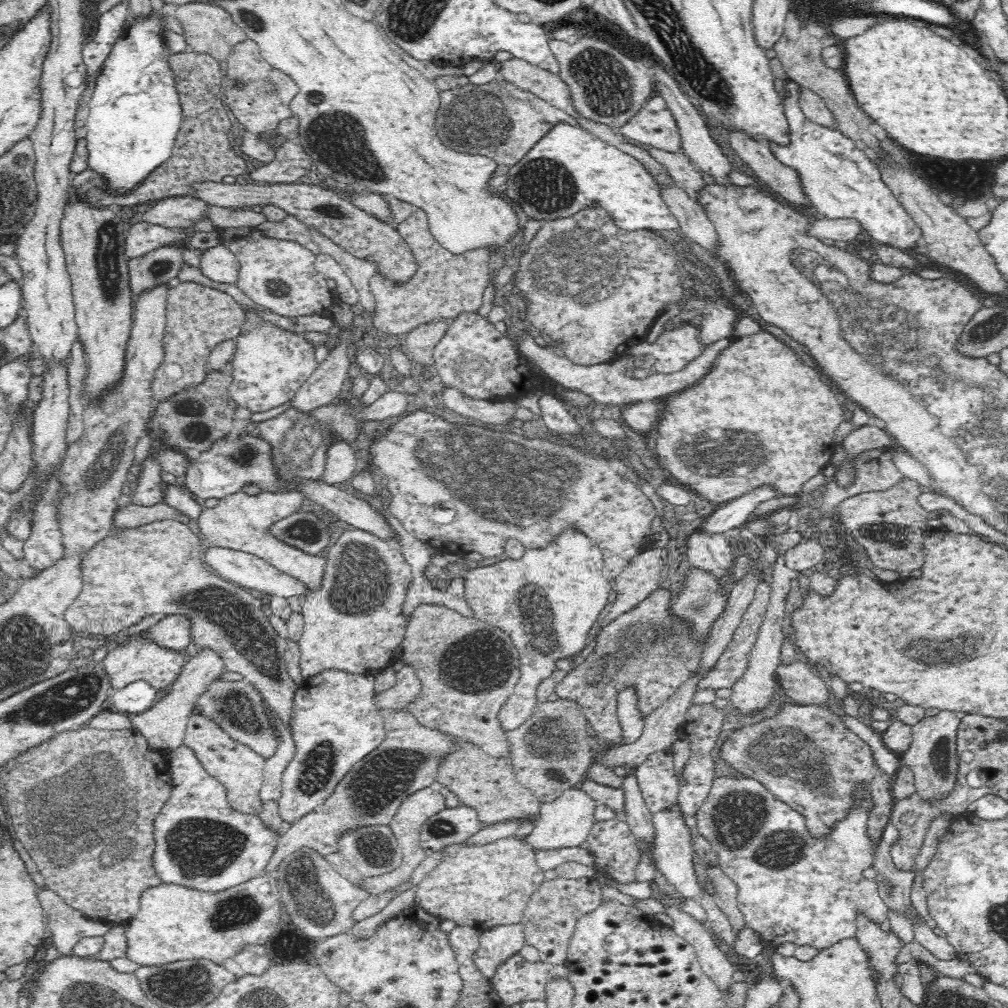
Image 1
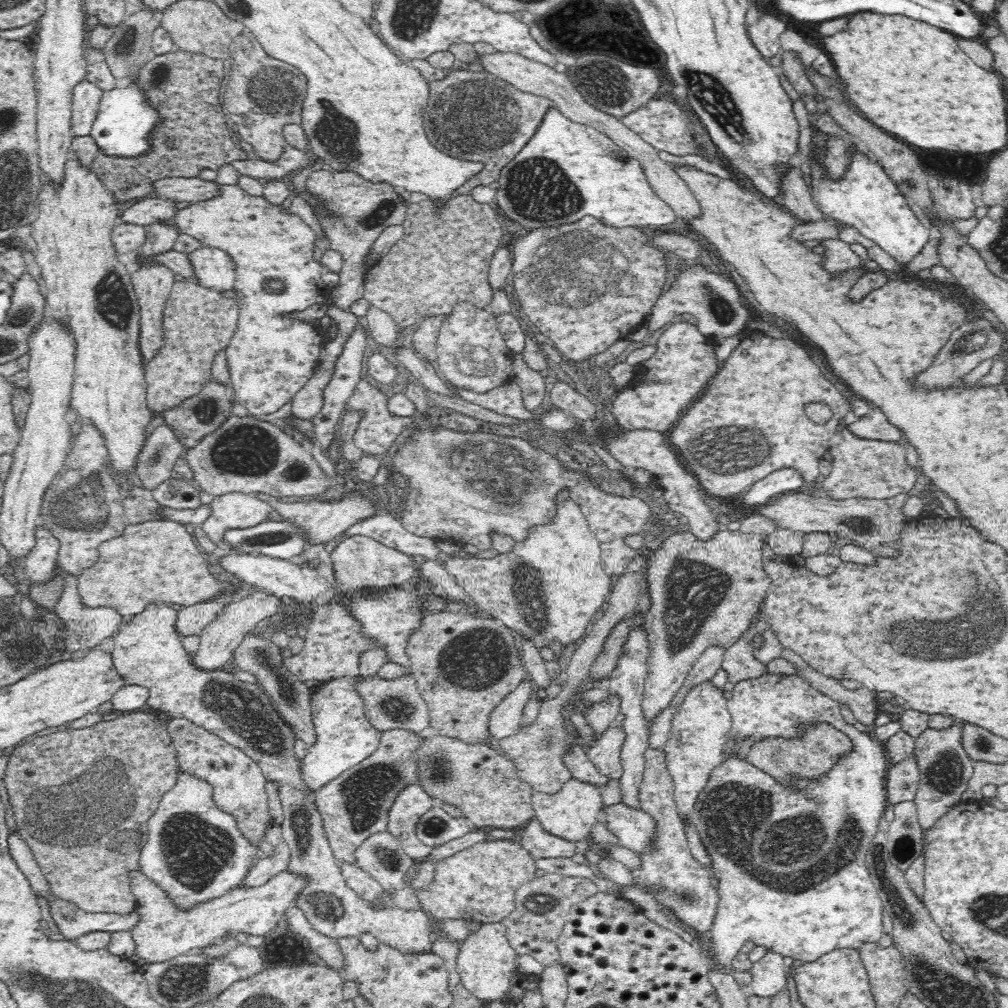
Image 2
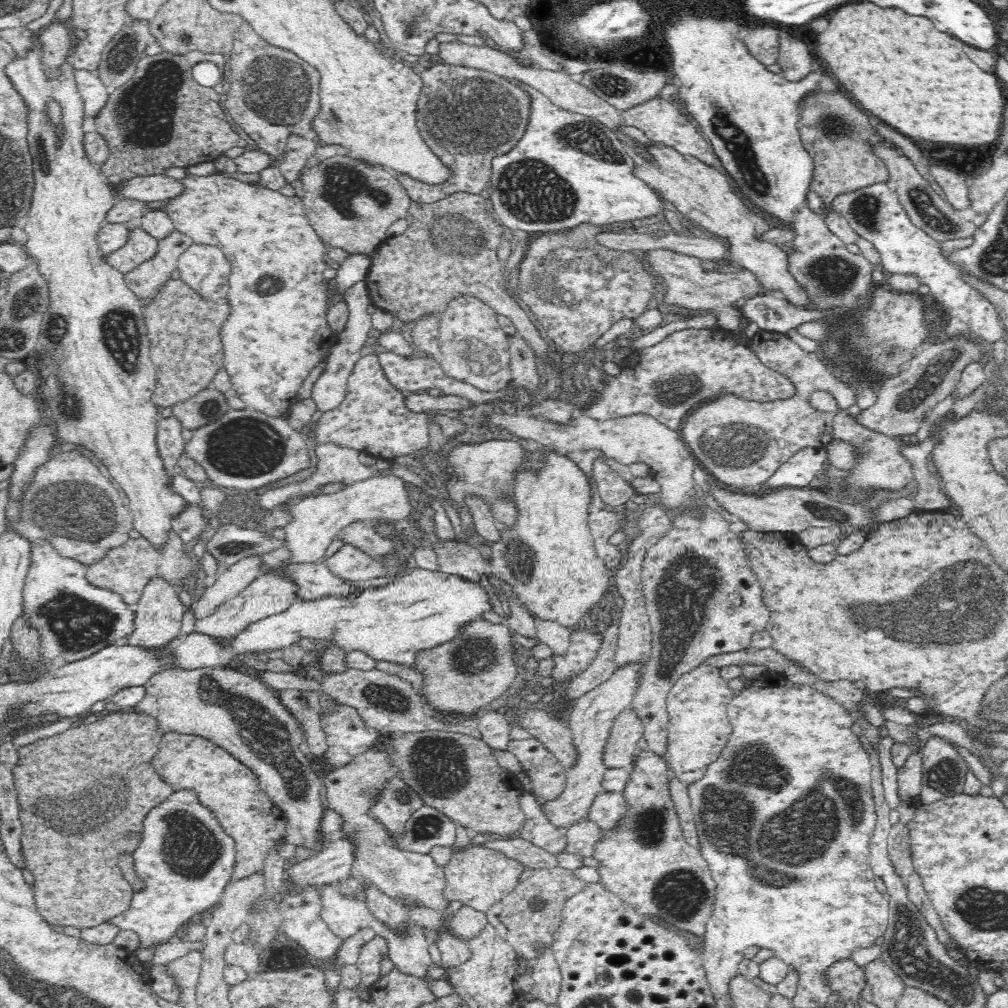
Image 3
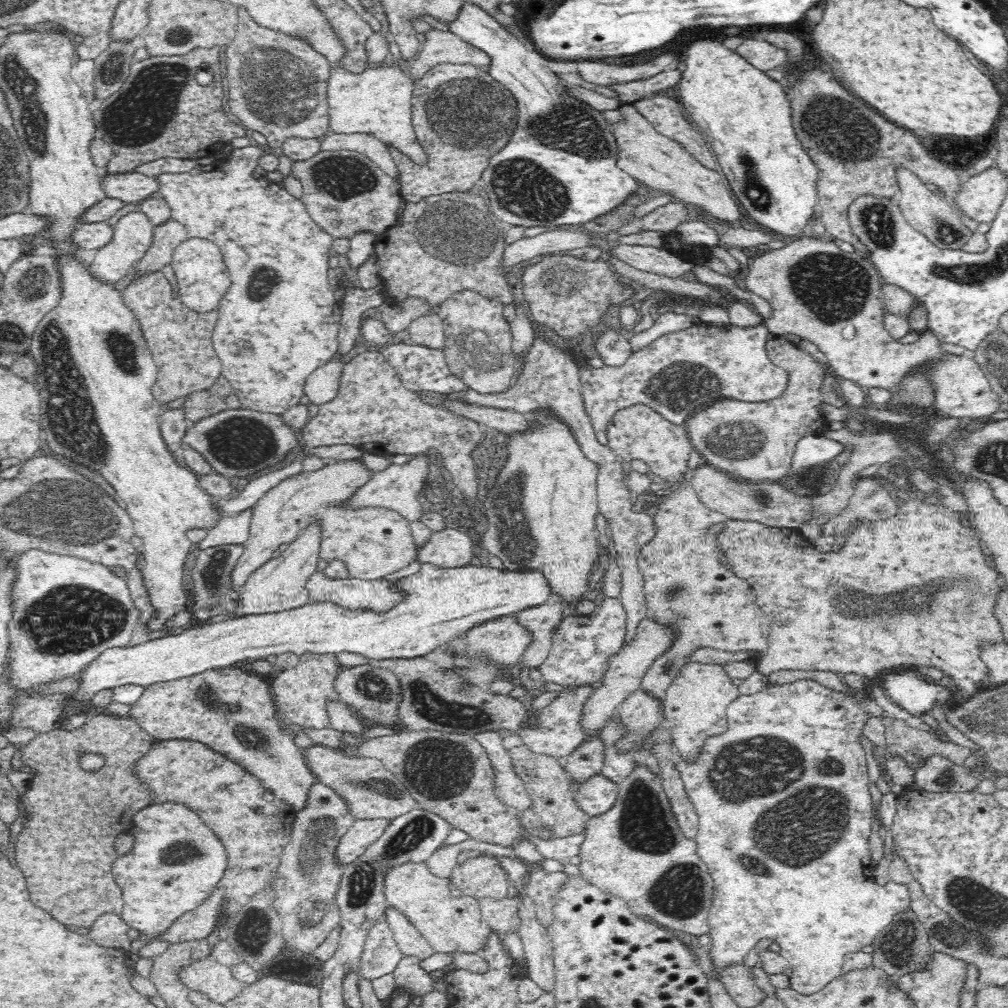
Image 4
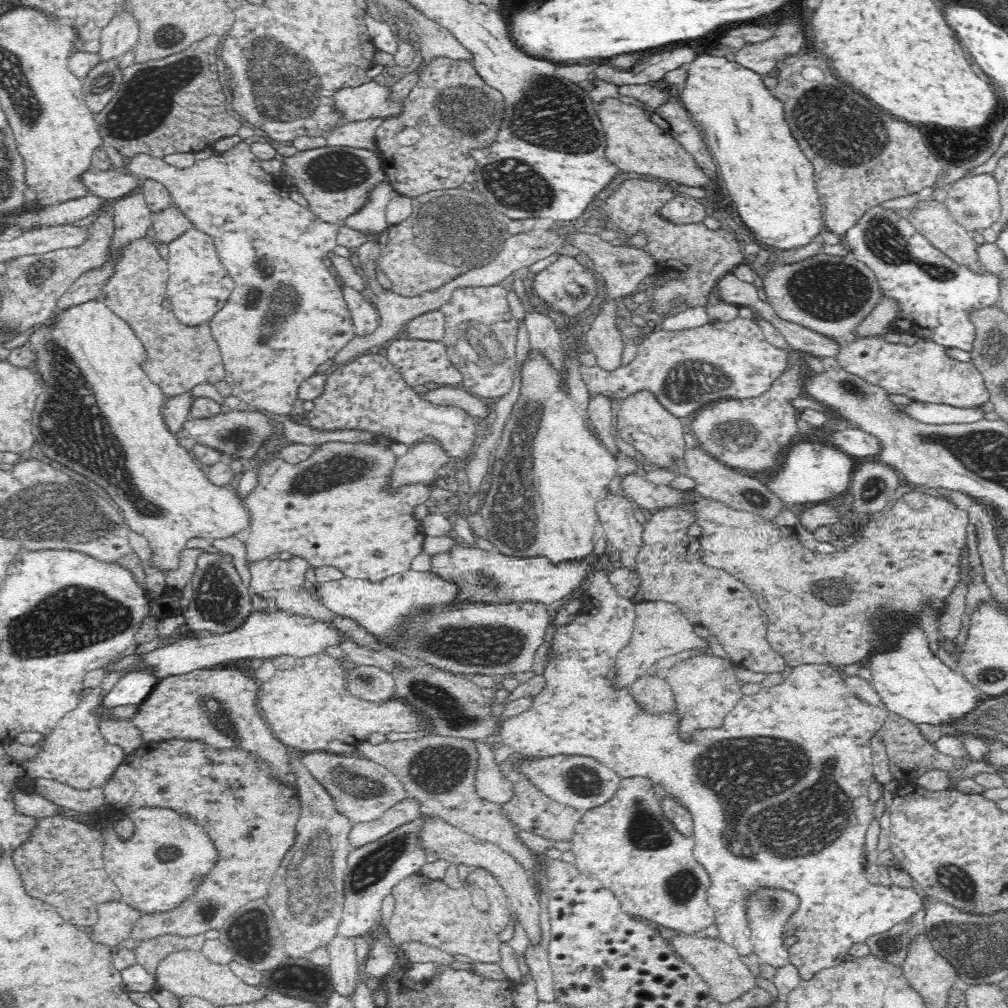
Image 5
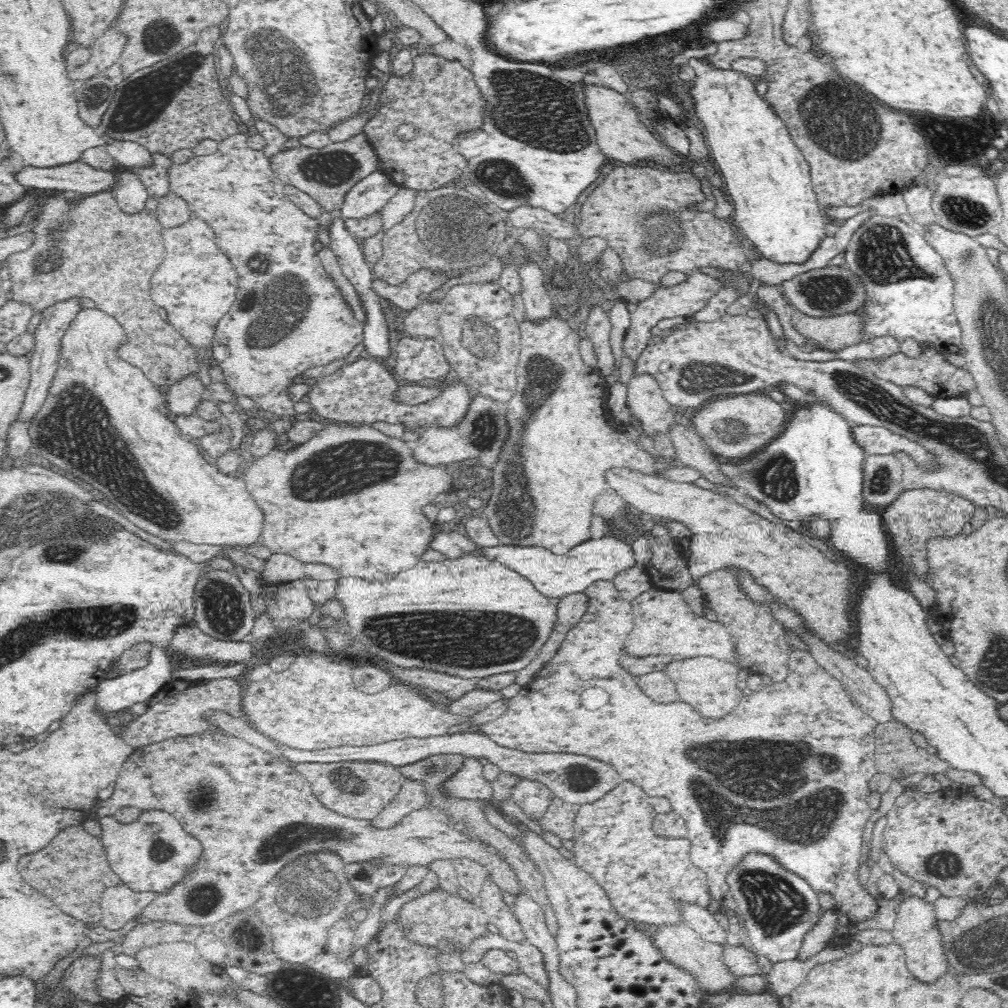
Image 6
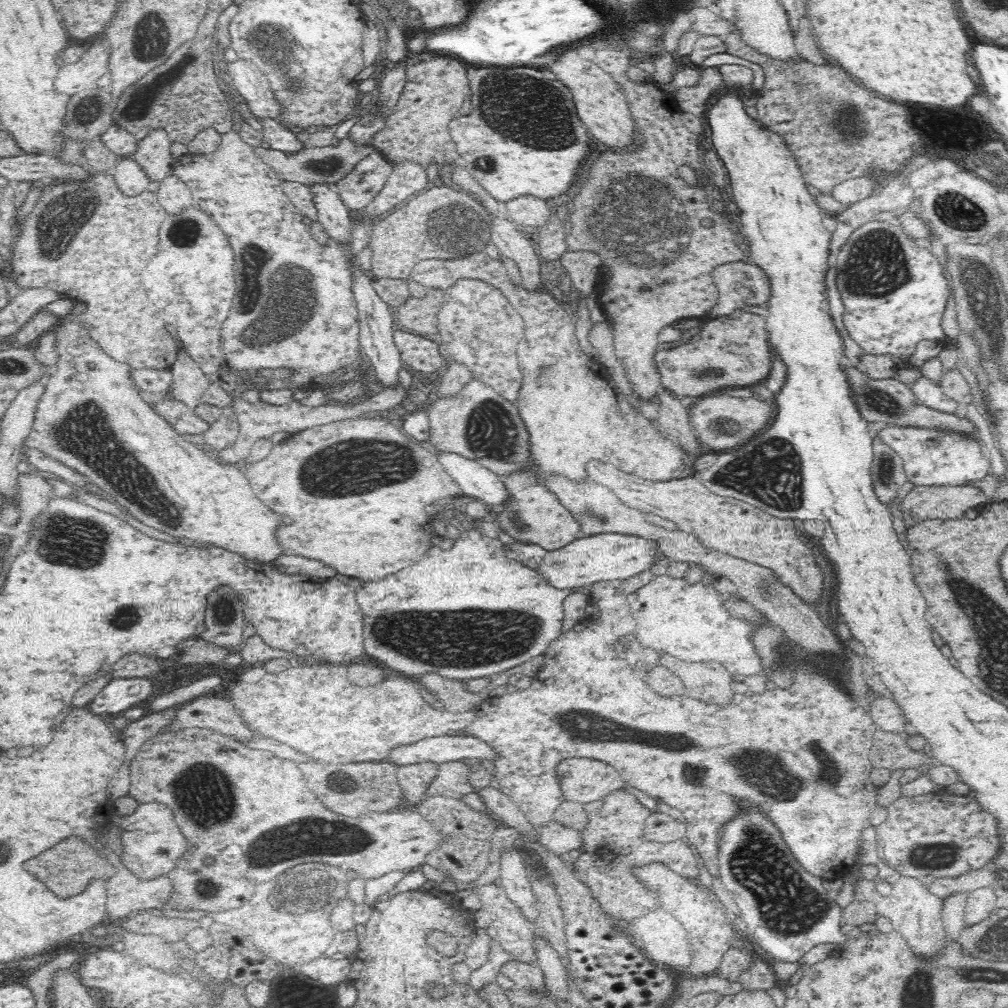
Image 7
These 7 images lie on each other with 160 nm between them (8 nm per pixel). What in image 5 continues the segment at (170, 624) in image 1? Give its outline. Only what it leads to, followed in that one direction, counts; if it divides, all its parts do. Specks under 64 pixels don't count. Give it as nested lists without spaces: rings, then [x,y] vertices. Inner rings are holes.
[[[378,441],[372,443],[364,442],[326,442],[315,446],[317,448],[307,459],[298,463],[290,463],[284,461],[280,456],[273,456],[271,459],[259,461],[259,468],[254,470],[257,476],[257,484],[254,488],[247,492],[244,500],[251,516],[251,523],[248,528],[248,540],[245,543],[247,547],[247,562],[254,560],[268,559],[270,554],[278,554],[280,552],[290,552],[294,557],[306,559],[310,568],[318,568],[321,566],[336,567],[343,576],[353,579],[366,579],[372,582],[388,580],[392,575],[400,574],[411,569],[412,560],[423,551],[425,539],[425,530],[421,520],[415,517],[414,509],[423,507],[423,503],[430,498],[430,491],[433,482],[429,484],[404,484],[400,488],[391,488],[391,470],[394,468],[395,462],[398,460],[394,451]]]

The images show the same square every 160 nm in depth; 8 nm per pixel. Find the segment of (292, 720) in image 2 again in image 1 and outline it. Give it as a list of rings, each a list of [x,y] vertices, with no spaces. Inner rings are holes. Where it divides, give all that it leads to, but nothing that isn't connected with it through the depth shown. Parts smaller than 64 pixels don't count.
[[[159,520],[134,528],[115,530],[103,538],[81,560],[83,587],[65,612],[69,628],[81,635],[106,637],[132,624],[140,622],[150,614],[187,614],[191,618],[193,642],[200,649],[212,649],[224,660],[225,669],[244,676],[266,704],[277,715],[289,731],[292,730],[294,697],[299,685],[291,678],[284,659],[287,639],[281,638],[262,611],[262,601],[238,587],[235,583],[218,577],[206,564],[205,555],[198,536],[188,525],[174,520]]]

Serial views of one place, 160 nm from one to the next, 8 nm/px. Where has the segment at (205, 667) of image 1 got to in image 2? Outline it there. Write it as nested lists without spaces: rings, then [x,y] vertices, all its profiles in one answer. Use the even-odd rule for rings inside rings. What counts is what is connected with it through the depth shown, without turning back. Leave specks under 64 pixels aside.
[[[265,590],[254,591],[248,595],[243,594],[236,601],[228,603],[222,612],[217,614],[216,618],[208,622],[200,631],[200,646],[192,654],[191,662],[202,669],[202,671],[227,668],[229,662],[233,659],[236,648],[242,644],[242,639],[253,632],[258,622],[274,616],[276,612],[280,612],[281,604],[282,597],[270,594]]]

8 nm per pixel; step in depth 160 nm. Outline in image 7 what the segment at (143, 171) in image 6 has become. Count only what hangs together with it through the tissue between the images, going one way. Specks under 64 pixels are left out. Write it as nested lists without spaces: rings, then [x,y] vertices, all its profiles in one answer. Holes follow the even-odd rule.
[[[152,128],[146,136],[137,139],[132,156],[144,165],[144,172],[150,181],[162,181],[170,170],[170,158],[175,162],[171,151],[172,142],[163,128]]]

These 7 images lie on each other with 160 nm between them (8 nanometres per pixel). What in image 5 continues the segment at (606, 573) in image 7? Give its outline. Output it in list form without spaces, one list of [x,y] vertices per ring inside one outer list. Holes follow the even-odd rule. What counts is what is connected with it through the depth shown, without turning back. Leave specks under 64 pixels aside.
[[[458,541],[446,552],[434,554],[431,571],[443,580],[453,580],[459,586],[458,600],[480,600],[480,602],[504,602],[504,600],[533,600],[549,607],[556,605],[560,600],[574,592],[588,577],[596,571],[608,572],[610,559],[604,551],[602,554],[588,554],[576,560],[562,560],[556,562],[548,560],[545,556],[506,556],[501,552],[480,549],[476,545],[469,545]],[[478,574],[491,576],[499,582],[497,589],[490,589],[480,585]]]

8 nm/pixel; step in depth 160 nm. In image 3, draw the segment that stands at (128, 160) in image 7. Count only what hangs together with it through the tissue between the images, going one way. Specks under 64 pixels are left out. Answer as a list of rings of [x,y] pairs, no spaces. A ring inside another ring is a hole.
[[[138,222],[130,223],[129,236],[125,244],[114,252],[103,256],[108,265],[126,274],[138,264],[150,260],[158,250],[158,241],[144,231]]]

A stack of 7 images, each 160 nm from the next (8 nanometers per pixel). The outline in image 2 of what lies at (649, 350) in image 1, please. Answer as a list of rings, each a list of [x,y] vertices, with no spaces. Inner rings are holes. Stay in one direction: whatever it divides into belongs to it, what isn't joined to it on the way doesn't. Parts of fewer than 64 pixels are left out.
[[[693,321],[672,323],[657,339],[656,352],[636,366],[635,382],[617,391],[611,402],[611,414],[620,428],[668,432],[718,374],[718,362],[713,339],[704,336]]]

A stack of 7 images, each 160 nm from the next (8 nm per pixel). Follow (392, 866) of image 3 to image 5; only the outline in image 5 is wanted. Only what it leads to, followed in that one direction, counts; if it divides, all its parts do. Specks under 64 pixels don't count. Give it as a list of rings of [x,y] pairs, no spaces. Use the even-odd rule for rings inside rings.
[[[418,873],[407,876],[392,893],[395,907],[387,930],[395,944],[418,941],[454,956],[466,955],[476,964],[500,963],[500,946],[505,941],[500,940],[498,933],[490,928],[487,913],[476,916],[476,907],[465,886],[450,888],[441,880]]]

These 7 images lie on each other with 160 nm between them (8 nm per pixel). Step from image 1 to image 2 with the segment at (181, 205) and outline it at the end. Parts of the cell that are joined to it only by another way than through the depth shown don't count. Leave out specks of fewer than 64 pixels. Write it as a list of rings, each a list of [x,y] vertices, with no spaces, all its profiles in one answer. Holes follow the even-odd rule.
[[[152,196],[132,204],[119,216],[119,222],[134,225],[150,225],[155,222],[171,222],[177,209],[175,202]]]

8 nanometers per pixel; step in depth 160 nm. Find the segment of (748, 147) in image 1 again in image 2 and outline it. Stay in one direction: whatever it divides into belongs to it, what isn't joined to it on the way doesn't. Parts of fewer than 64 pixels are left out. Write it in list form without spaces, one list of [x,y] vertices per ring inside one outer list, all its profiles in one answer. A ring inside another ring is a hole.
[[[793,168],[784,176],[782,182],[784,198],[780,201],[781,207],[794,215],[800,223],[812,224],[826,218],[825,214],[812,202],[813,194],[808,190],[802,179],[802,172]]]

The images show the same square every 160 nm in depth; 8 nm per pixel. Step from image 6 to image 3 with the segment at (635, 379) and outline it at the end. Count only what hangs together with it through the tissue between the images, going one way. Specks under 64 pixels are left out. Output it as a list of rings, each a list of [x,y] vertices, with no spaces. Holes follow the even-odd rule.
[[[505,412],[491,413],[484,416],[488,425],[504,429],[509,434],[526,438],[541,443],[544,448],[552,450],[578,451],[578,450],[602,450],[604,456],[620,462],[620,464],[634,464],[644,462],[649,466],[649,474],[654,477],[661,486],[659,497],[662,507],[686,508],[697,506],[701,501],[700,492],[694,482],[694,468],[698,460],[686,446],[678,430],[672,430],[665,424],[658,422],[649,414],[630,414],[622,418],[614,418],[607,421],[596,420],[579,413],[578,416],[567,425],[543,420],[530,414]]]

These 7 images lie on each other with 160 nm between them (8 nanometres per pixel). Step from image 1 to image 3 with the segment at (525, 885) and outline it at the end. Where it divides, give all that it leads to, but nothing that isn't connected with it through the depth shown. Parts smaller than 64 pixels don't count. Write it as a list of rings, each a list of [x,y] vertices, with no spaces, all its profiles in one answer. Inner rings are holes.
[[[474,845],[456,852],[443,868],[447,880],[443,895],[449,902],[460,900],[463,905],[486,912],[494,902],[510,894],[519,883],[518,877],[526,867],[503,852]]]

